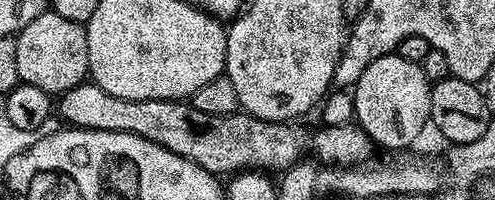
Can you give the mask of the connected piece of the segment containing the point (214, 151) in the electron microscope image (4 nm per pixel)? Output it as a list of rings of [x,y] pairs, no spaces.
[[[92,81],[81,83],[75,89],[60,96],[55,107],[56,114],[66,119],[68,126],[83,131],[110,131],[111,133],[131,133],[143,137],[147,141],[155,141],[155,145],[163,145],[171,153],[183,157],[187,161],[197,163],[212,175],[229,177],[250,169],[264,169],[266,172],[280,173],[302,158],[305,139],[296,131],[296,126],[289,123],[265,123],[254,115],[238,113],[236,115],[216,115],[202,113],[195,109],[192,102],[175,99],[159,101],[127,101],[123,97],[111,97],[102,87]]]

